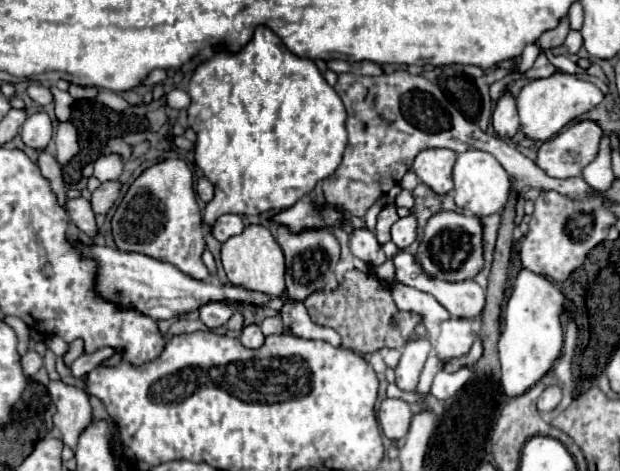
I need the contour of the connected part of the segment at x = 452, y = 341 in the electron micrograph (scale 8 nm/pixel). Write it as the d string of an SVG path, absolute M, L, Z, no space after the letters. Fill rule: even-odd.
M447 319L441 323L441 333L435 351L443 361L467 355L473 347L475 337L477 337L475 319Z

